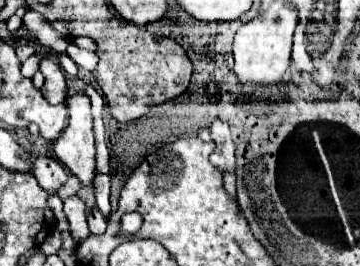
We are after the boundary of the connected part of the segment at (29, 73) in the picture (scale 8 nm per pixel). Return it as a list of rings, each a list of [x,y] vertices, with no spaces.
[[[33,54],[31,58],[27,58],[27,60],[23,62],[21,72],[23,72],[25,78],[33,78],[33,74],[39,70],[39,60],[41,60],[41,56],[39,56],[39,54]]]

